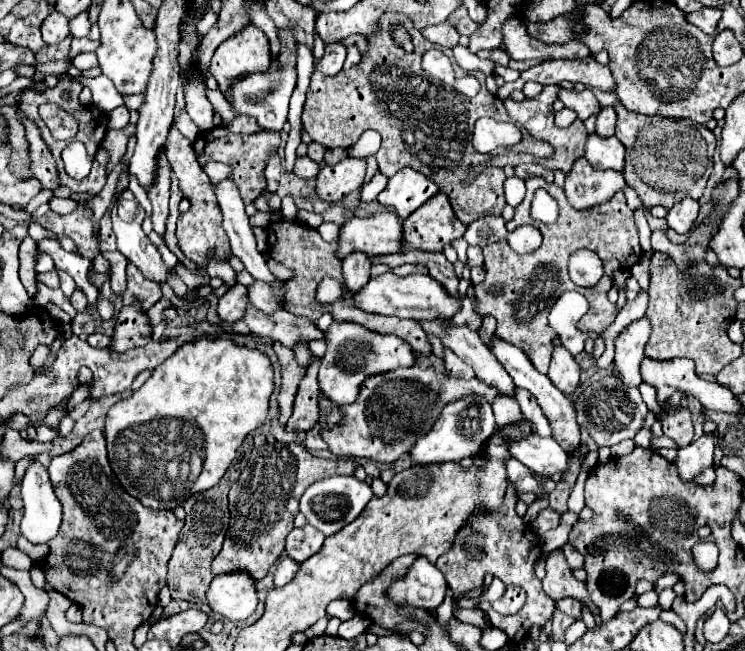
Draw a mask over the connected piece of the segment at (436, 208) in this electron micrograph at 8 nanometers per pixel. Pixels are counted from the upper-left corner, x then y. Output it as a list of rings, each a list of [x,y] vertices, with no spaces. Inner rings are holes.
[[[436,193],[404,221],[404,251],[442,251],[454,239],[464,237],[466,225],[456,219],[448,195]]]

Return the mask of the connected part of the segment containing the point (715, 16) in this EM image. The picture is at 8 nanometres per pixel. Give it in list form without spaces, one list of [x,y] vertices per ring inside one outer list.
[[[706,7],[706,9],[700,9],[700,11],[688,13],[688,21],[694,23],[704,33],[712,35],[712,33],[716,33],[716,25],[720,21],[720,15],[722,15],[722,11],[718,7]]]

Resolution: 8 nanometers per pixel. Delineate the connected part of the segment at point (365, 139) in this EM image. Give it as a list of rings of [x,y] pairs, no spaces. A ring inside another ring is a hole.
[[[368,131],[366,135],[362,135],[360,139],[358,139],[358,143],[354,145],[354,147],[350,147],[348,149],[348,153],[352,155],[352,157],[368,157],[368,155],[372,155],[372,153],[376,153],[378,149],[380,149],[380,133],[378,131]]]

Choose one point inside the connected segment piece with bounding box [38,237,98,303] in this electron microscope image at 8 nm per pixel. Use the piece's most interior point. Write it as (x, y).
(76, 265)

